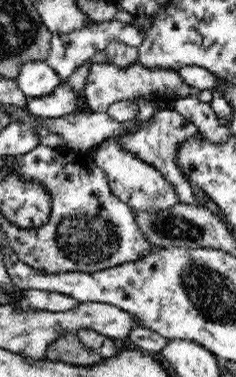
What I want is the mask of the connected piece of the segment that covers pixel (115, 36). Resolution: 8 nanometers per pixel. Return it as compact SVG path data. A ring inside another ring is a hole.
M117 19L102 23L92 22L82 29L74 29L72 33L52 33L47 63L64 80L71 76L78 67L84 65L86 61L92 60L98 51L106 52L110 42L120 42L130 47L139 48L144 38L143 29L135 23L124 23Z

